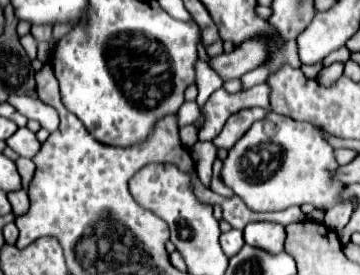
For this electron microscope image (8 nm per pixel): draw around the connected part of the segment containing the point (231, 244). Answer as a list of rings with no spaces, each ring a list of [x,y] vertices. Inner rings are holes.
[[[229,230],[229,232],[221,234],[221,246],[223,246],[223,250],[229,258],[235,256],[241,250],[243,244],[245,242],[243,242],[243,232],[241,230]]]

